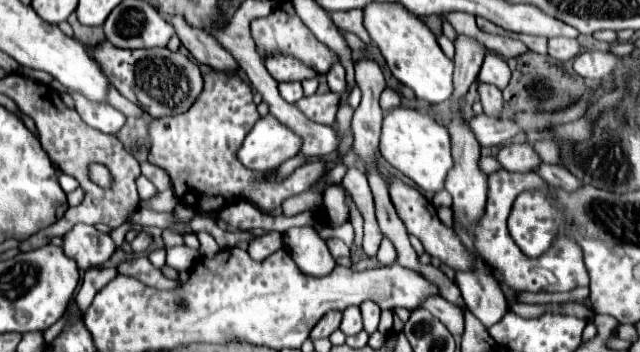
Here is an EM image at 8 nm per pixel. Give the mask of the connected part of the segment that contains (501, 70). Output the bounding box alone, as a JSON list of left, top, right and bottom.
[478,52,510,90]

